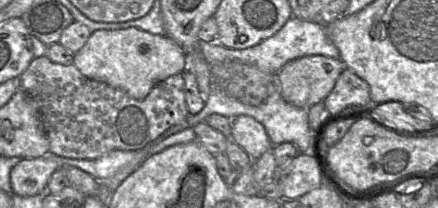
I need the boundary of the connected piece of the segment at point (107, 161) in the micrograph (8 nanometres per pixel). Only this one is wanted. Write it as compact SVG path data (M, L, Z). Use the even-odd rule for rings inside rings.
M193 129L178 131L162 140L161 136L139 150L114 150L97 159L72 159L58 156L61 166L74 166L99 180L108 191L118 186L149 156L168 147L197 141Z

